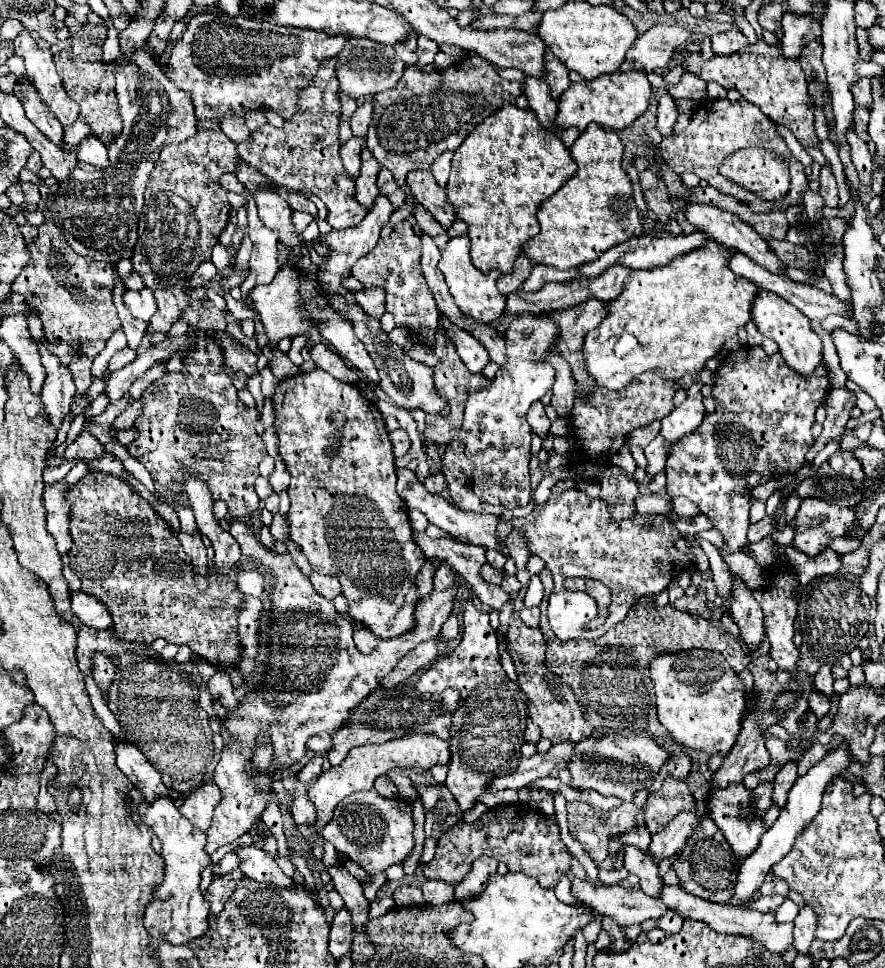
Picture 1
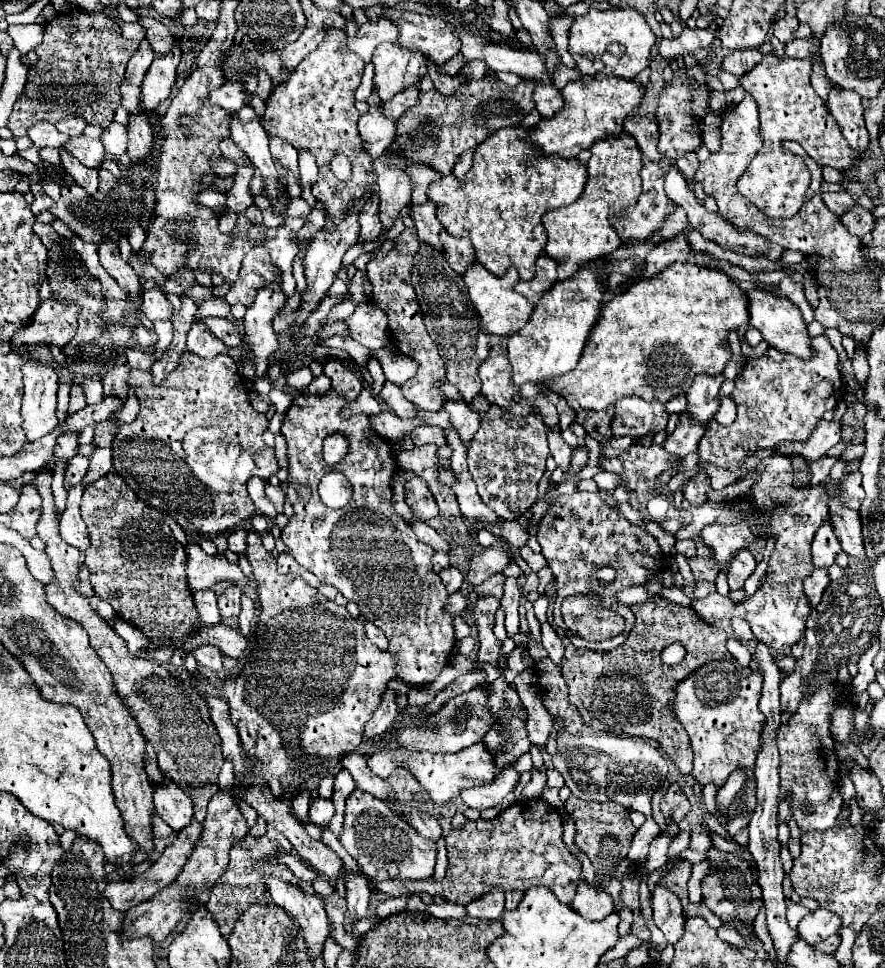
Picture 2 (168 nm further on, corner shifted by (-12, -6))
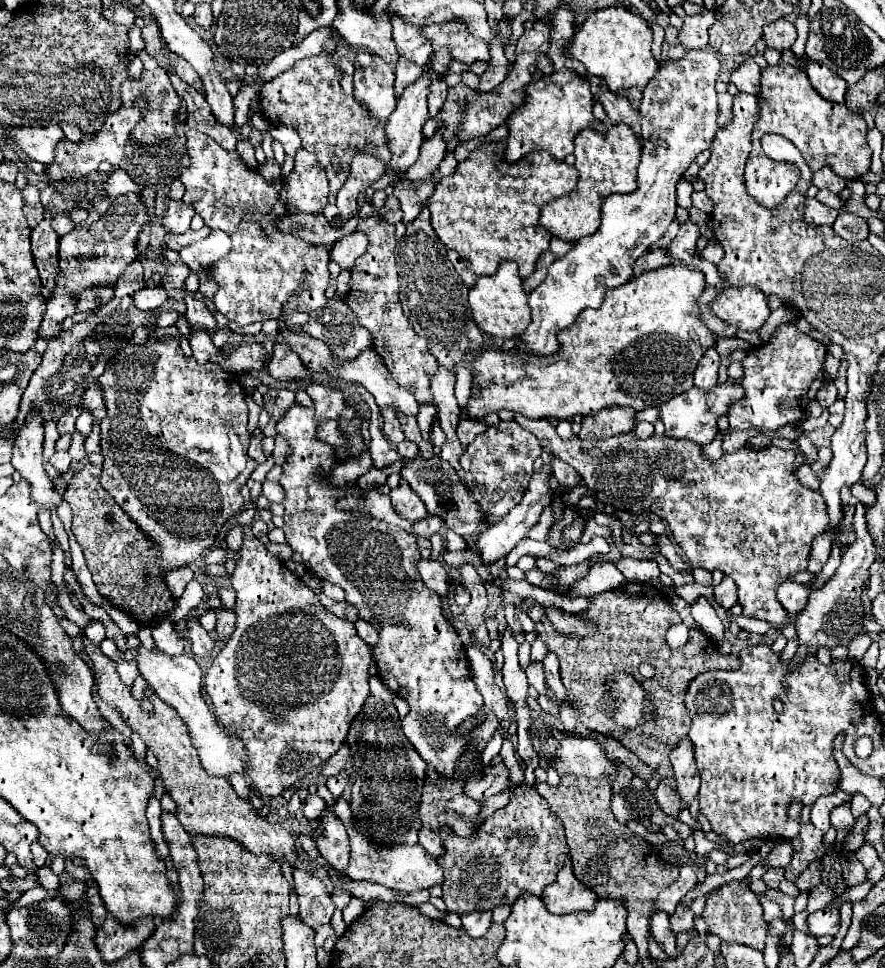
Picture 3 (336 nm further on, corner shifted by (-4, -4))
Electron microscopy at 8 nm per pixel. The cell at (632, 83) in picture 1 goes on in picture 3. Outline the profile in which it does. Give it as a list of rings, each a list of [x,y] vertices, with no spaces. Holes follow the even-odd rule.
[[[555,70],[541,80],[535,80],[527,88],[525,106],[517,108],[509,118],[509,138],[505,148],[505,160],[517,162],[529,152],[549,152],[557,160],[565,160],[575,150],[575,136],[583,128],[607,132],[607,126],[593,116],[593,94],[589,80],[571,70]]]

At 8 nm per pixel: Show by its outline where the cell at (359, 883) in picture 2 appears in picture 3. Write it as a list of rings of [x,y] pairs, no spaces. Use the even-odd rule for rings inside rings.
[[[325,810],[319,824],[321,836],[317,838],[317,848],[321,856],[339,872],[345,872],[349,866],[349,840],[345,836],[345,828],[335,820],[331,810]]]

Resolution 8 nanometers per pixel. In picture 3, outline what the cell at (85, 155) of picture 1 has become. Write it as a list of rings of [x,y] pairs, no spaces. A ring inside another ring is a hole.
[[[23,126],[13,128],[9,136],[15,140],[15,146],[21,152],[25,152],[31,160],[41,164],[49,164],[55,154],[57,140],[65,140],[61,126],[45,126],[45,128]]]

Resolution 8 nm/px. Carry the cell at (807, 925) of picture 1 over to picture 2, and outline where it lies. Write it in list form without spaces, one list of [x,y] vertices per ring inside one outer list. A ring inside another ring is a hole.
[[[825,908],[809,912],[797,926],[799,936],[809,944],[817,944],[833,934],[839,934],[839,930],[841,930],[841,918],[837,918],[837,914]]]

